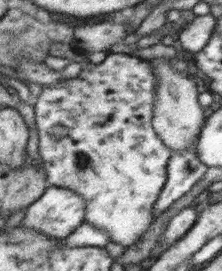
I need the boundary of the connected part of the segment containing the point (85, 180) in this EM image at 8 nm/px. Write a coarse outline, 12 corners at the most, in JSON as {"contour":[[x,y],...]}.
{"contour":[[110,53],[34,100],[47,182],[127,248],[172,151],[153,65]]}

